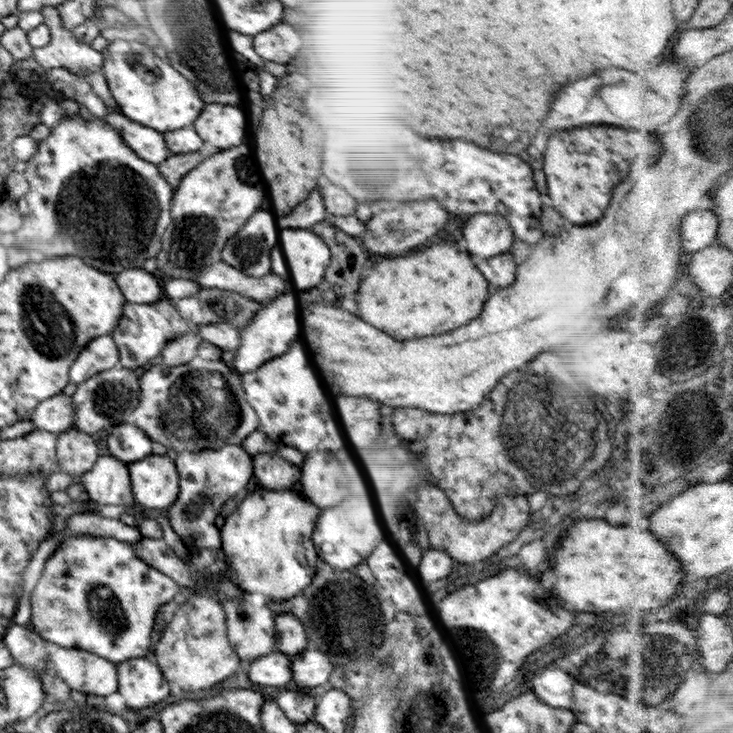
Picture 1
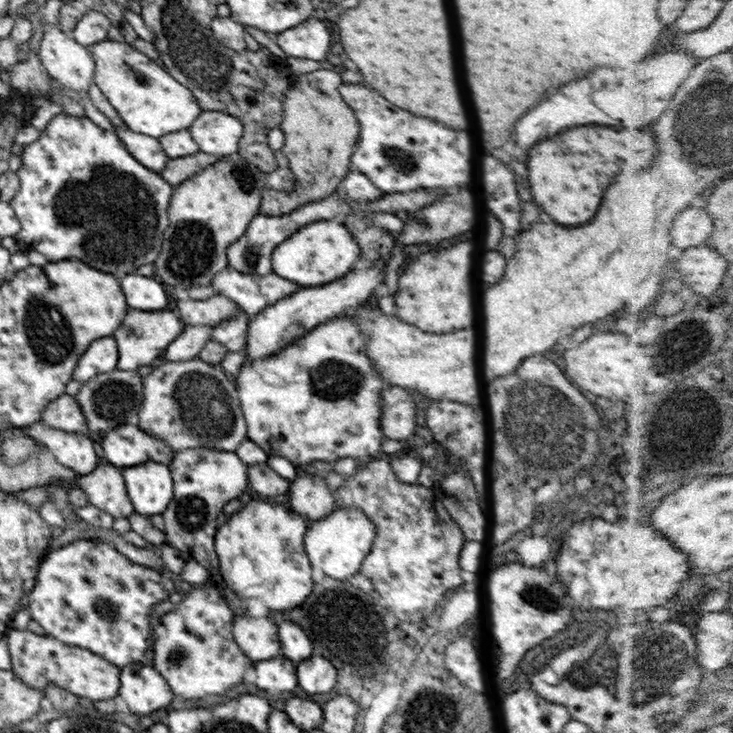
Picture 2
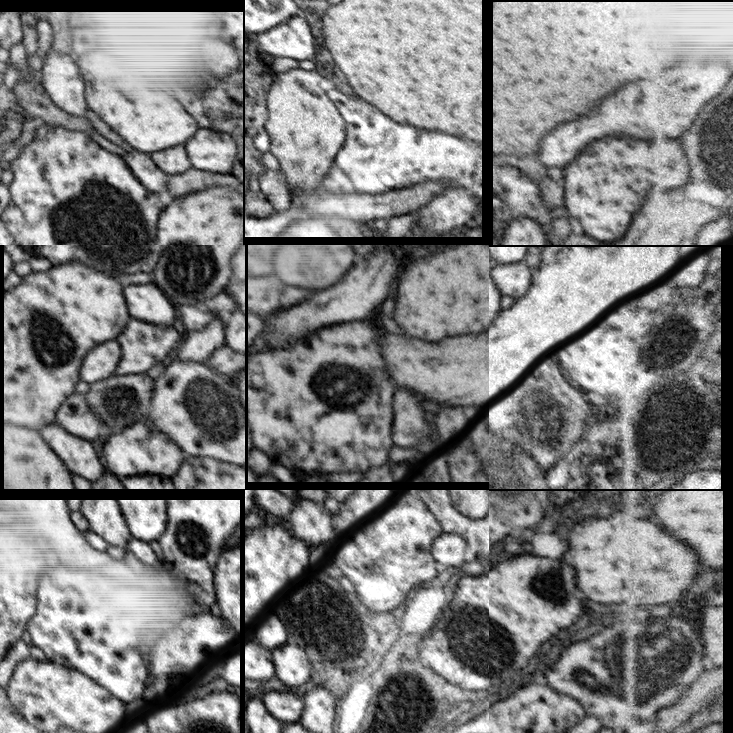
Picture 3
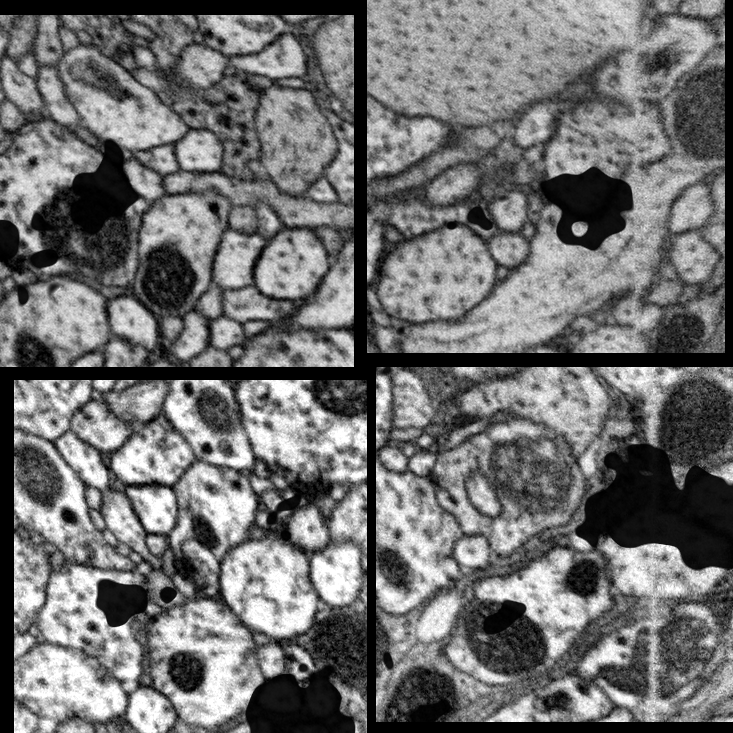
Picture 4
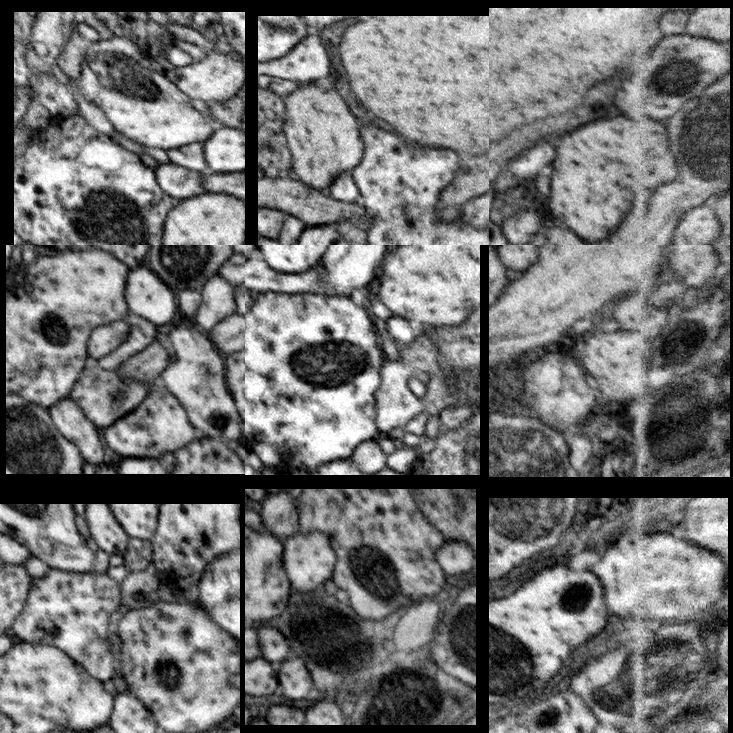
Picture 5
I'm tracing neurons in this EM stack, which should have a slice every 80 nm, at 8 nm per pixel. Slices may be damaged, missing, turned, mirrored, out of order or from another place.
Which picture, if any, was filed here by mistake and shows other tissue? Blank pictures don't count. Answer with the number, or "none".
none

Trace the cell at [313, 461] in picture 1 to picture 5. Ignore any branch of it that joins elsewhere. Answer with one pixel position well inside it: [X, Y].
[279, 512]

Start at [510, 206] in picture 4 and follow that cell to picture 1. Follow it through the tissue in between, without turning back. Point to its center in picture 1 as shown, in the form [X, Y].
[487, 235]

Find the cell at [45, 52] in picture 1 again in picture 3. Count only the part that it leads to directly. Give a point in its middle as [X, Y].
[63, 82]

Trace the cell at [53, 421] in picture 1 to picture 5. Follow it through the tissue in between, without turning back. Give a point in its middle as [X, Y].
[104, 396]

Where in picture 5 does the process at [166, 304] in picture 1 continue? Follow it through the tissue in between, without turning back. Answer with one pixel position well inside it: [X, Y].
[142, 333]

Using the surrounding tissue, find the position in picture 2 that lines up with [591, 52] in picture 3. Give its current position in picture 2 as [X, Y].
[561, 41]

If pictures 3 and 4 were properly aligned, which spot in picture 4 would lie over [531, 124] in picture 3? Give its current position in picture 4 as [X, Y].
[511, 98]

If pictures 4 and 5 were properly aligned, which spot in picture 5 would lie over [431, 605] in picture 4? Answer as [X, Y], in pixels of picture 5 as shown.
[409, 608]

